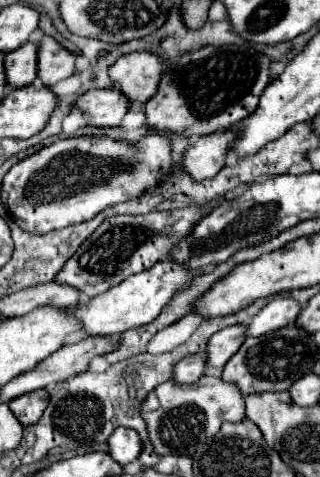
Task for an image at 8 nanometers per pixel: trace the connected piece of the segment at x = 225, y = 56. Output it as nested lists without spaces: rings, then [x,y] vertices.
[[[206,45],[198,51],[184,53],[166,67],[158,93],[144,105],[146,125],[158,133],[168,131],[186,139],[226,131],[256,109],[262,91],[272,79],[268,67],[270,59],[246,45]]]

